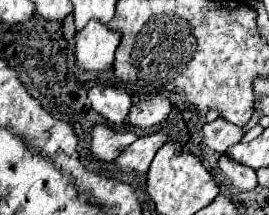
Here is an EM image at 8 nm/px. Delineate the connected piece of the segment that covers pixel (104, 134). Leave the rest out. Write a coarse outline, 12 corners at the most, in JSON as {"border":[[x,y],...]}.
{"border":[[93,128],[91,152],[113,162],[139,134],[133,128]]}

